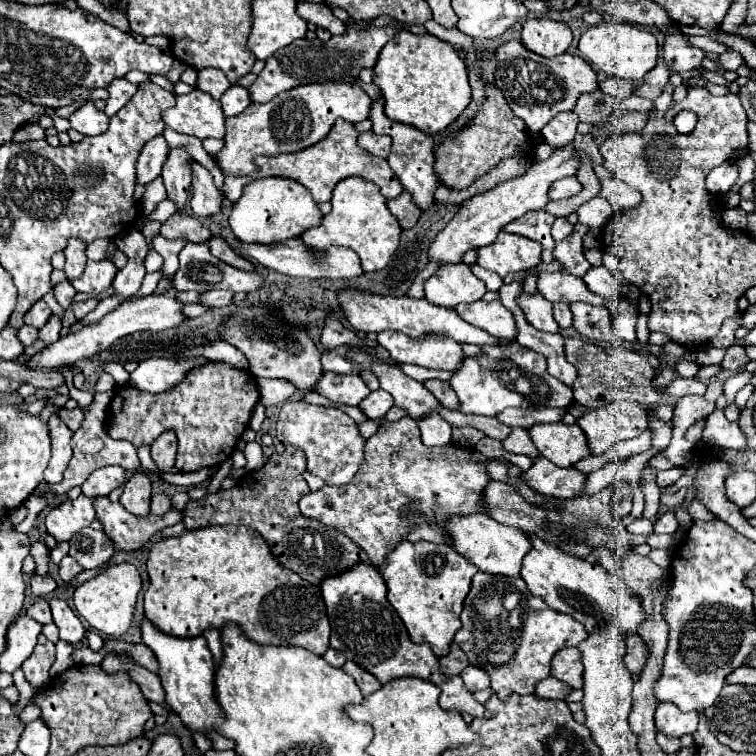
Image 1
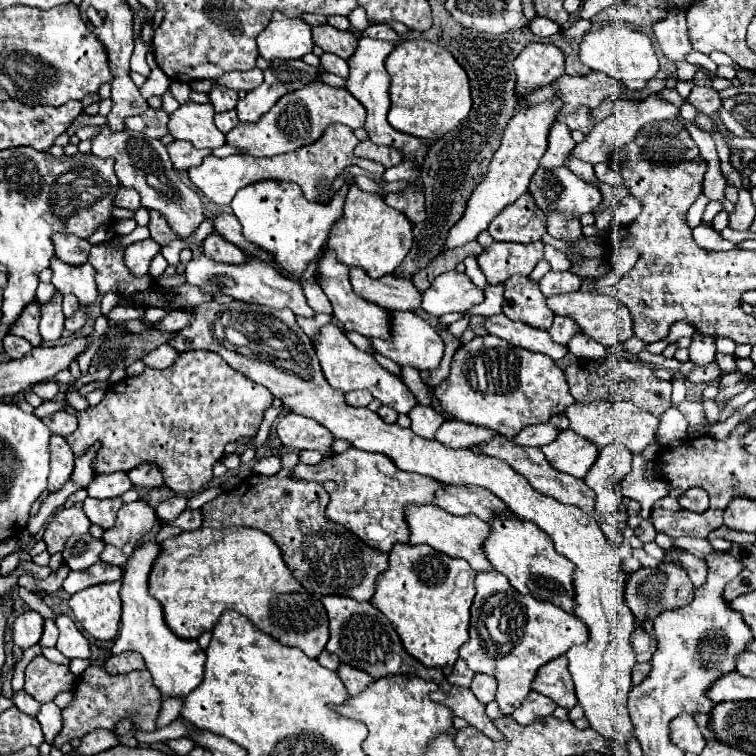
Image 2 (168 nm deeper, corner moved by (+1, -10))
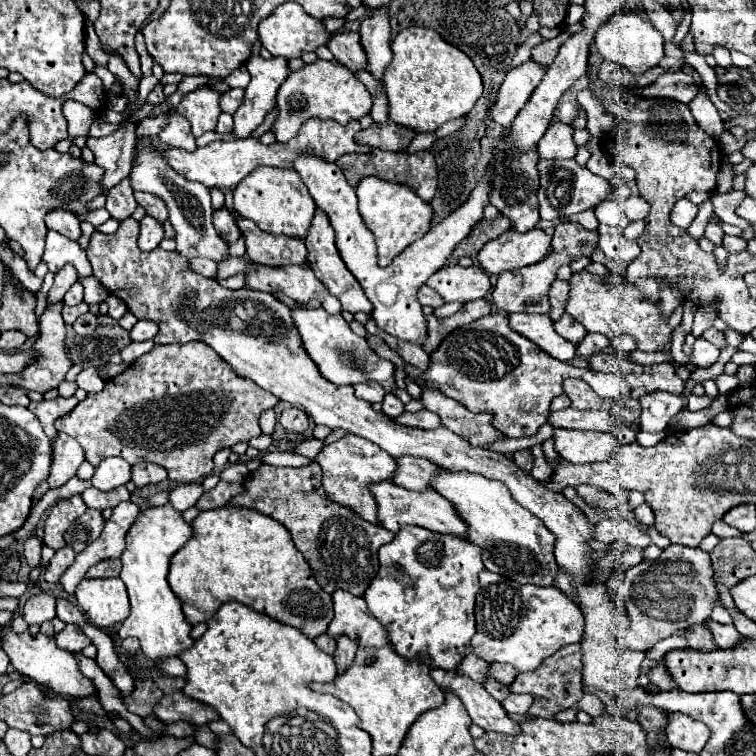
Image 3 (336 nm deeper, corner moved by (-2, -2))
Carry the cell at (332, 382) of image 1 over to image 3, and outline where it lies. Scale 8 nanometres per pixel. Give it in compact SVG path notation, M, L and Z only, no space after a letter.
M363 382L363 384L355 384L353 388L355 388L355 394L367 402L383 402L387 394L377 382Z

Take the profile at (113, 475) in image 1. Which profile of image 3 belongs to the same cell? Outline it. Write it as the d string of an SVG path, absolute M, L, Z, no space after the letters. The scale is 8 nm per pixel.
M105 458L95 468L91 484L99 490L111 490L115 486L123 486L131 480L131 464L121 458Z

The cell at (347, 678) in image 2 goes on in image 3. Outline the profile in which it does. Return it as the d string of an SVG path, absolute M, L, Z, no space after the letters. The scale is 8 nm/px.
M337 636L337 648L333 652L333 660L337 664L339 672L345 672L351 664L353 664L353 656L357 652L357 644L353 644L353 640L349 640L347 636Z

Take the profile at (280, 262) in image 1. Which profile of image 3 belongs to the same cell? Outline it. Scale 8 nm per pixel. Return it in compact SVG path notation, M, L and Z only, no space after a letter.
M423 286L419 290L419 302L423 306L431 306L431 308L439 308L445 304L445 300L441 300L441 296L437 296L437 292L433 292L429 286Z

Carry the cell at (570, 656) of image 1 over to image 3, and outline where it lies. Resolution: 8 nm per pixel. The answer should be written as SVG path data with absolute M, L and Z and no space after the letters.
M571 644L569 648L561 648L561 652L555 652L553 656L545 658L545 662L527 674L521 674L515 678L515 682L509 686L515 694L531 694L533 704L529 708L529 714L535 718L553 718L557 712L573 708L581 698L581 646Z

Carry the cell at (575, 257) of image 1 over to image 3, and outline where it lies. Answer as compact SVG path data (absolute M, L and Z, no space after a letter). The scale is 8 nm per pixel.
M555 280L551 290L549 290L549 304L551 304L551 310L549 310L549 318L555 322L561 318L561 314L565 312L565 304L567 304L567 298L569 298L569 282L563 282L563 280Z

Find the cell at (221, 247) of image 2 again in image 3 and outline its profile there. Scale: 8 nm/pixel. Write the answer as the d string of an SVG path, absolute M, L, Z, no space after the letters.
M225 206L213 212L213 224L215 224L217 232L221 234L221 238L227 240L227 242L235 242L241 236L241 232L237 228L237 222L233 218L233 212L227 210Z

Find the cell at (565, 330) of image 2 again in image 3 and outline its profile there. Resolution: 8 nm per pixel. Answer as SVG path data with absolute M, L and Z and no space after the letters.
M563 314L561 320L555 322L555 332L573 344L579 344L581 338L585 338L587 334L587 330L581 324L577 324L573 318L569 318L567 314Z

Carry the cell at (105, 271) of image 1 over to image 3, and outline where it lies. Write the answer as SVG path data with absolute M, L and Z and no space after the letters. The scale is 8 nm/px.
M49 230L47 238L45 238L43 262L49 266L49 272L57 272L67 262L71 262L77 268L79 276L91 276L91 272L93 272L83 248L79 248L77 242L69 240L53 230Z

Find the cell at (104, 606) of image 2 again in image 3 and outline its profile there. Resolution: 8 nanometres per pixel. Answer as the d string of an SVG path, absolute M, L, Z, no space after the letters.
M87 578L77 586L75 598L87 620L97 628L109 628L129 616L129 598L119 578Z

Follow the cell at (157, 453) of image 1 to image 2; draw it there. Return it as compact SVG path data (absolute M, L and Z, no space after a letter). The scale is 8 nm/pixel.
M140 464L134 470L130 470L128 476L130 476L132 484L136 484L136 486L154 488L154 486L164 484L164 476L162 476L162 472L160 472L160 468L156 464Z

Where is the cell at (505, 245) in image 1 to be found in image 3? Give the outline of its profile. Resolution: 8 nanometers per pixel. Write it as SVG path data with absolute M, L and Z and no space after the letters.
M511 228L509 232L487 242L477 254L477 260L489 274L501 274L537 264L547 256L549 246L551 236L547 236L543 230L533 228L529 232L517 232Z

